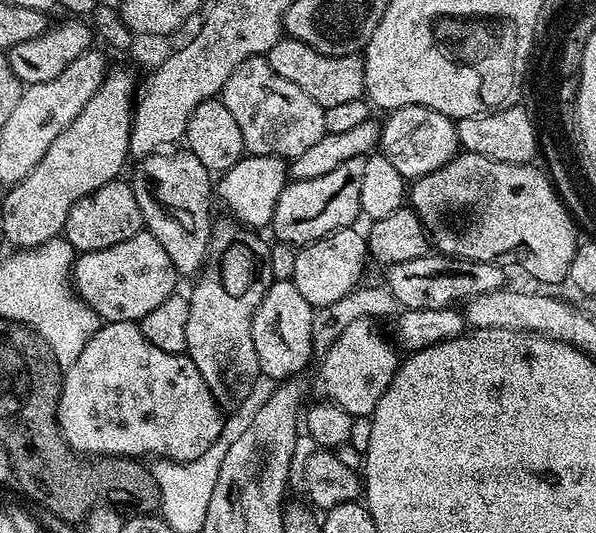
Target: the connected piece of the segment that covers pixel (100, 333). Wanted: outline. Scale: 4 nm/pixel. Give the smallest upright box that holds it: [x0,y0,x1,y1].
[58,321,223,464]

